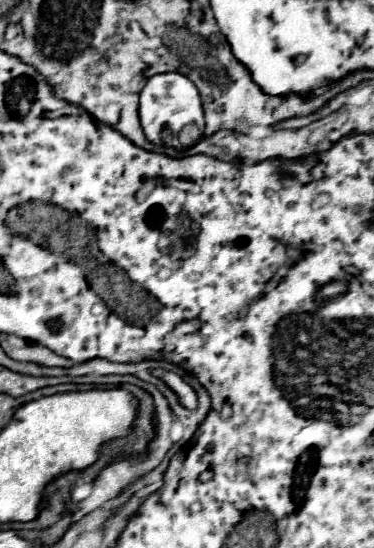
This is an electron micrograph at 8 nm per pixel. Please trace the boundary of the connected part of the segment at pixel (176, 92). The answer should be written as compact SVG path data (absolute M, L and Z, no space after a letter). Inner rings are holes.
M165 72L165 74L155 74L147 80L145 88L141 90L141 100L139 100L139 122L143 128L145 138L155 144L155 146L169 146L175 150L181 150L183 146L177 140L177 134L181 132L183 126L187 124L195 124L201 132L205 130L205 118L203 118L203 108L201 108L201 96L197 86L183 74L179 72ZM169 108L169 110L163 110ZM169 126L171 128L171 142L163 142L161 140L161 132L163 128Z

